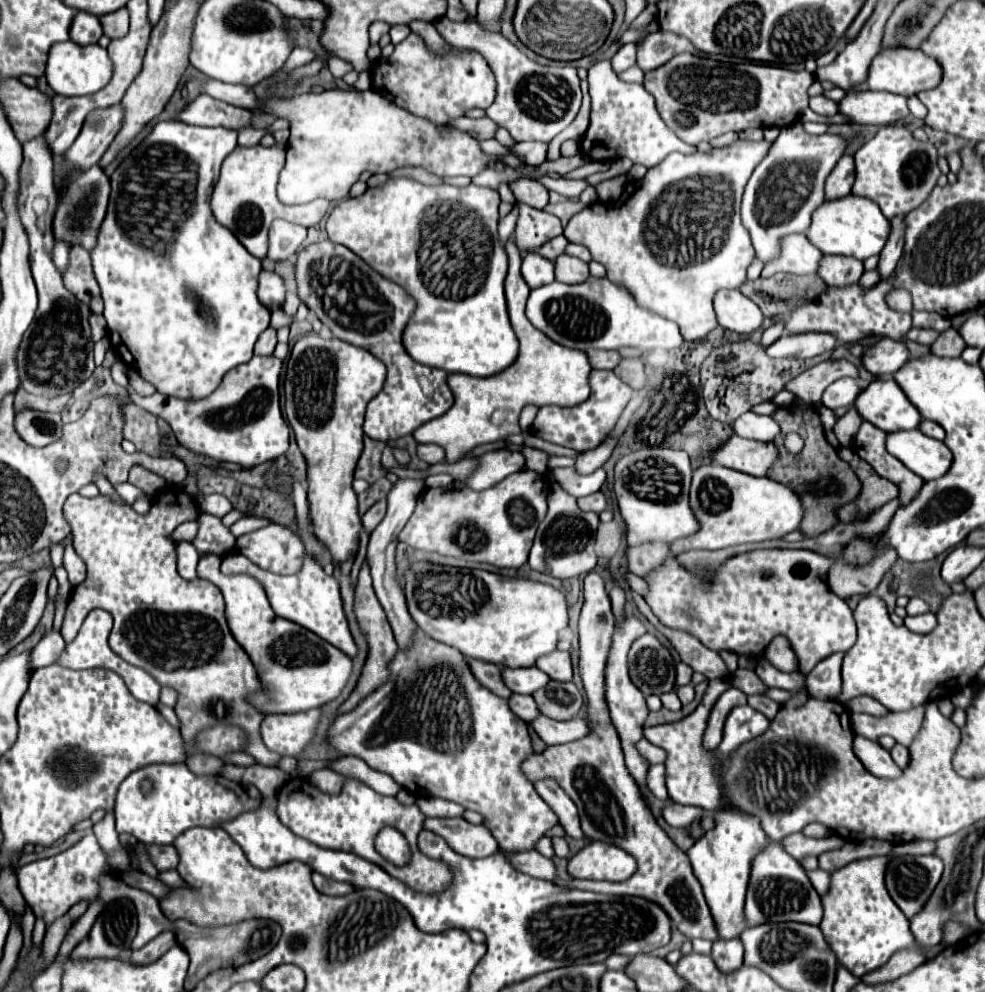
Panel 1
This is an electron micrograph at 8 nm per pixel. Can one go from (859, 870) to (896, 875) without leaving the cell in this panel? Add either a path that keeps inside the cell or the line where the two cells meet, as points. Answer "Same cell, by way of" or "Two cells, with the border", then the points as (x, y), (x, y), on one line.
Two cells, with the border (890, 856), (890, 863), (886, 868), (886, 888), (891, 899), (903, 911), (905, 917), (910, 920)

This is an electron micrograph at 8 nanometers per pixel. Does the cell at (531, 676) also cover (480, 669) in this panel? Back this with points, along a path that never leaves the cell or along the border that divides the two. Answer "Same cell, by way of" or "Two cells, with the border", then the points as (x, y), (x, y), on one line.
Two cells, with the border (501, 667), (502, 682), (512, 691), (512, 693)

